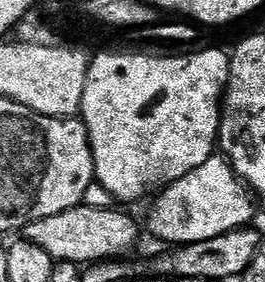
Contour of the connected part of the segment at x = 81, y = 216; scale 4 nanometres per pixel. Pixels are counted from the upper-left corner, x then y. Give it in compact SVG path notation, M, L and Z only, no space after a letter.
M85 205L64 209L64 213L55 213L53 217L44 217L40 221L32 221L24 228L24 239L27 243L40 245L40 249L44 249L44 253L48 253L59 263L72 261L79 265L89 265L91 263L100 263L103 259L117 259L125 256L123 255L125 251L133 252L137 248L140 230L138 231L138 223L132 216L116 210L111 208L90 208Z

